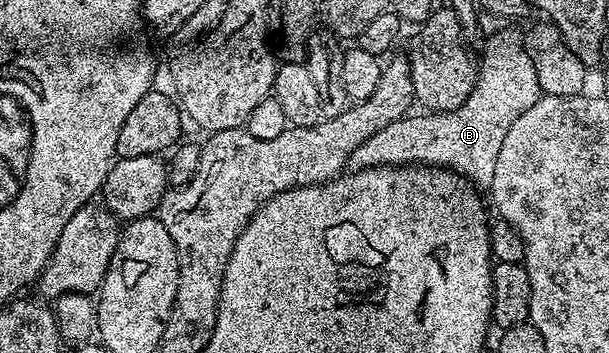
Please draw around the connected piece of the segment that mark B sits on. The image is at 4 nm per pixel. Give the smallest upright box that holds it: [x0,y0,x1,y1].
[348,28,543,189]

